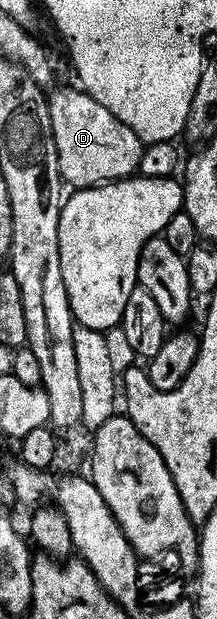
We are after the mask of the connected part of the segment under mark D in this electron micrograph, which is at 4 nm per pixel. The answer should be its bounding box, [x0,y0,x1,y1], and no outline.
[49,88,146,189]

